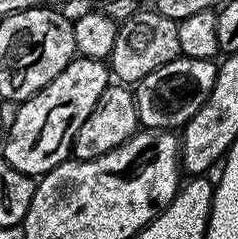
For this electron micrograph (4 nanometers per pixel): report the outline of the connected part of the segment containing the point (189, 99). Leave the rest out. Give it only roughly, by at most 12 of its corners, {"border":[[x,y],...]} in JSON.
{"border":[[180,55],[135,86],[138,125],[184,128],[216,59]]}

